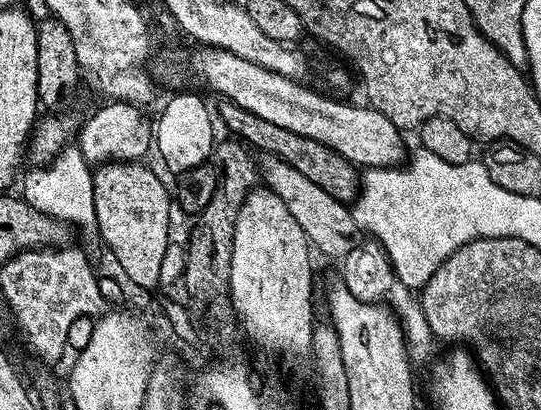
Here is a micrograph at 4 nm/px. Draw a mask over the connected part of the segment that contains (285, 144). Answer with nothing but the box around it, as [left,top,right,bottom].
[221,101,363,204]

